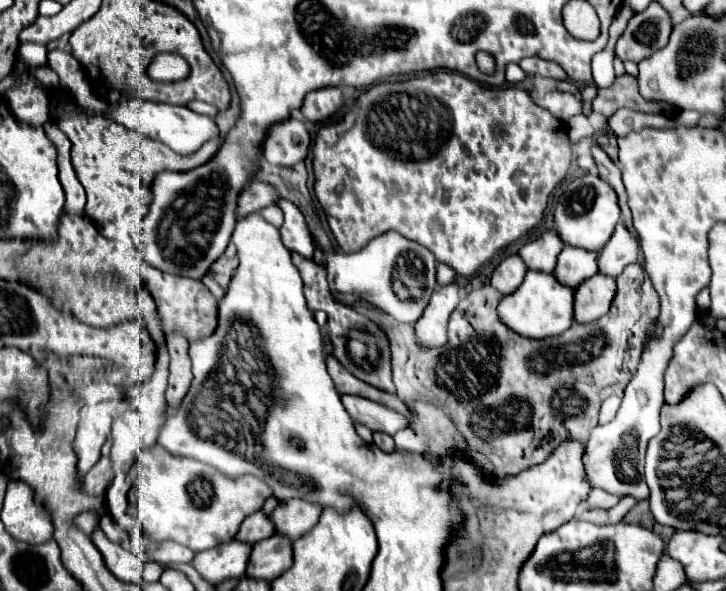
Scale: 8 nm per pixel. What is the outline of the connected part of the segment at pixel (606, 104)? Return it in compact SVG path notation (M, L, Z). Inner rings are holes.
M628 73L616 77L612 87L598 89L596 99L592 101L592 109L596 113L602 113L604 117L610 117L614 111L622 107L644 111L644 113L660 113L660 103L642 99L638 89L638 79Z

